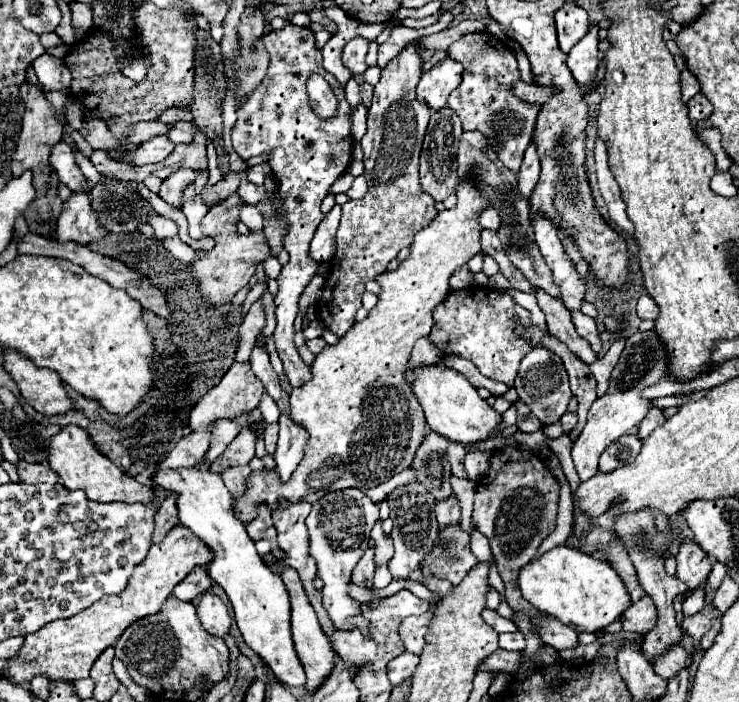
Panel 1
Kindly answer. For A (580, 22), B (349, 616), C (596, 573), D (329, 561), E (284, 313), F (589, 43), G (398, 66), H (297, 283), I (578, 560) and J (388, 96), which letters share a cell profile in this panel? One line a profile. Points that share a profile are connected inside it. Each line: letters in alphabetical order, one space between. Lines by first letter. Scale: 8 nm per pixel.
A
B D
C I
E H
F
G J

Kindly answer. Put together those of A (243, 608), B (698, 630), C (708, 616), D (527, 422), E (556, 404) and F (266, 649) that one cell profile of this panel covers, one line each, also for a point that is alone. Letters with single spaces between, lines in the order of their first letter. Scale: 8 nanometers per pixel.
A F
B C
D
E

